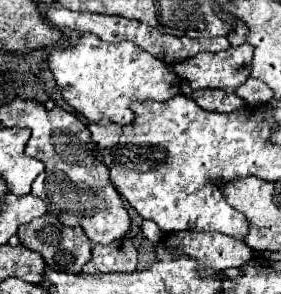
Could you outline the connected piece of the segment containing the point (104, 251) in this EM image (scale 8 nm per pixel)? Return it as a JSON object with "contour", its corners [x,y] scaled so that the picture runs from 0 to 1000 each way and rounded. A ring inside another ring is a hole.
{"contour":[[[434,810],[384,837],[335,830],[327,884],[299,905],[299,932],[384,932],[384,925],[477,925],[484,844],[463,816]]]}

